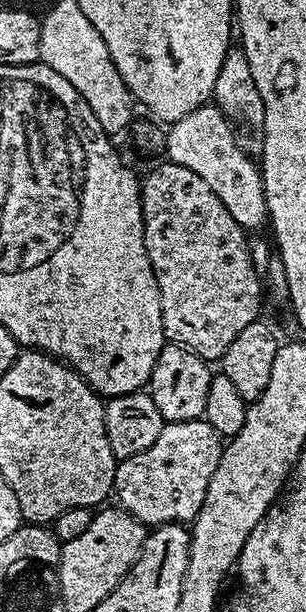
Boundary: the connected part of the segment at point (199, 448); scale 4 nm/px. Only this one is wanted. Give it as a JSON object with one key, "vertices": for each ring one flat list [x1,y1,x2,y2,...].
{"vertices":[[205,420,165,423,152,448,119,461,113,489,116,498,118,494,117,505,146,528,169,522,193,523,204,504,212,472,220,464,223,445,223,439]]}

